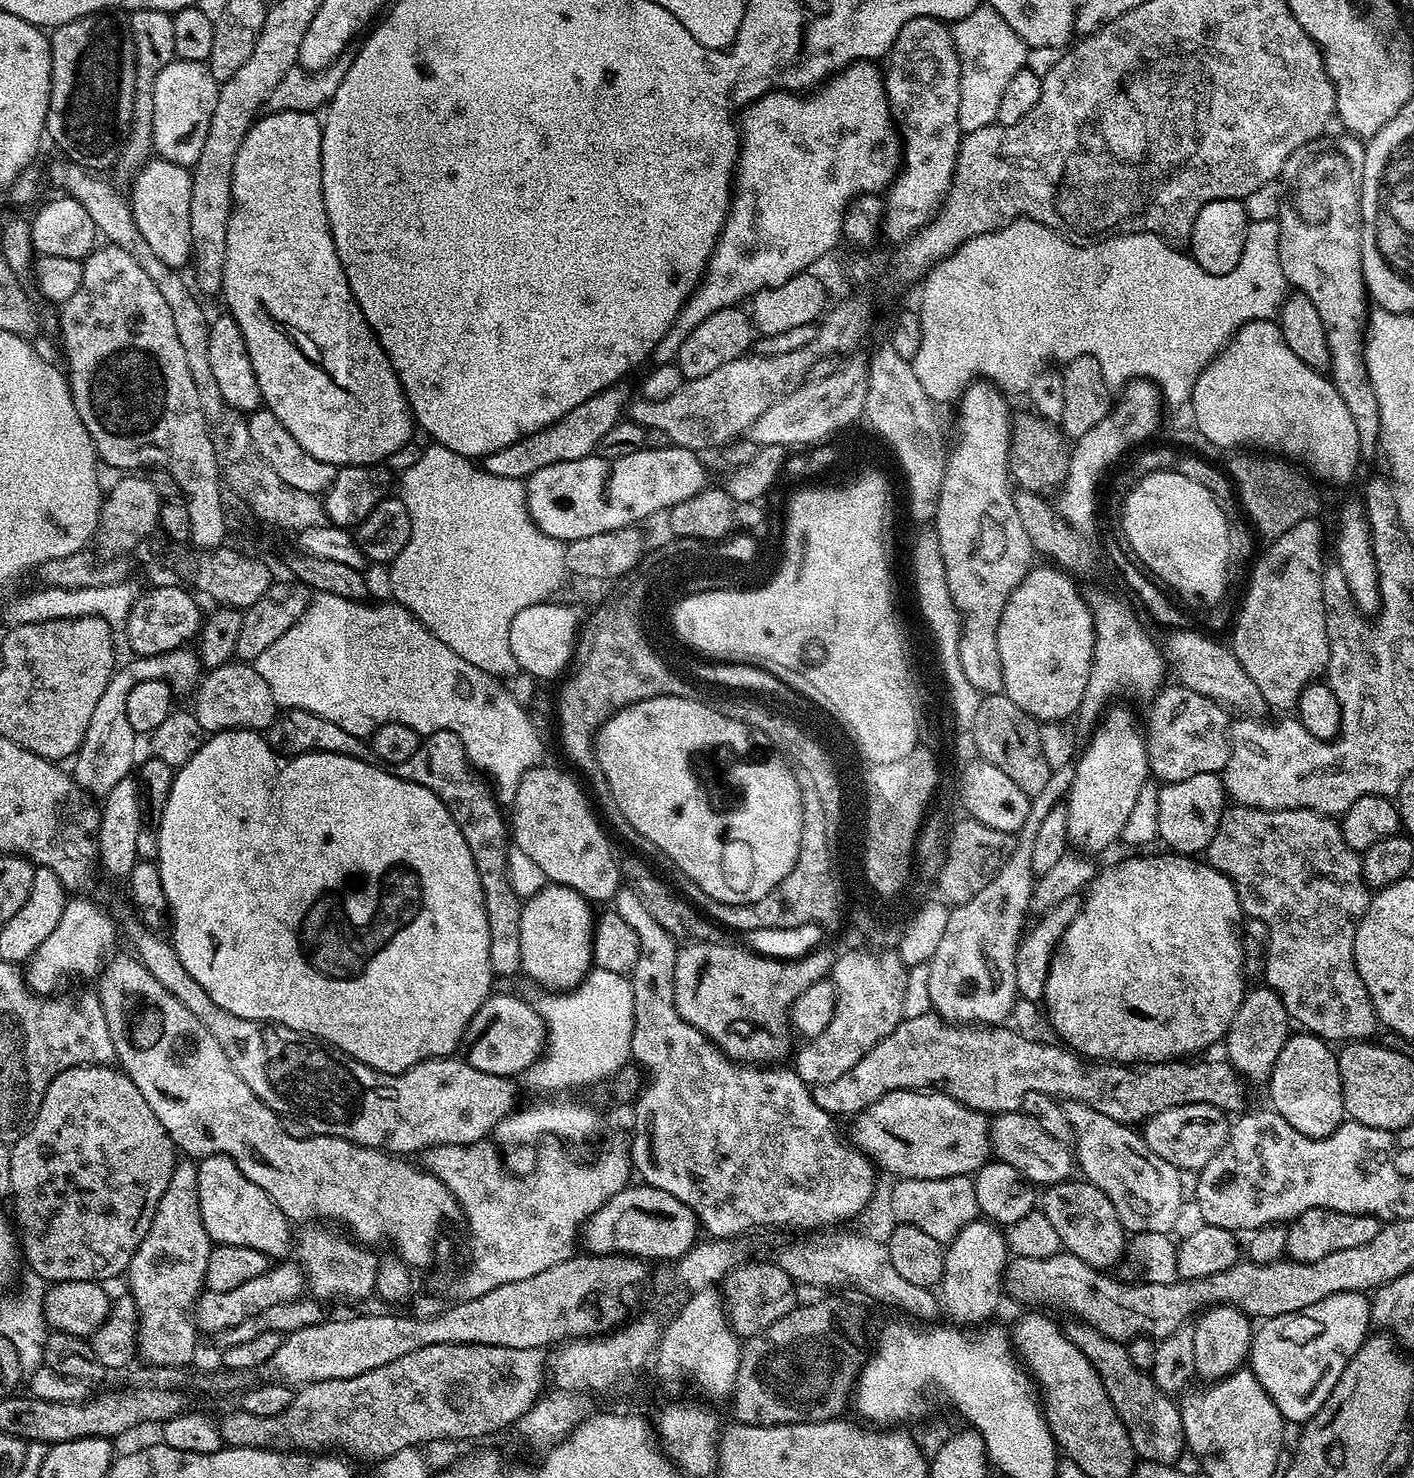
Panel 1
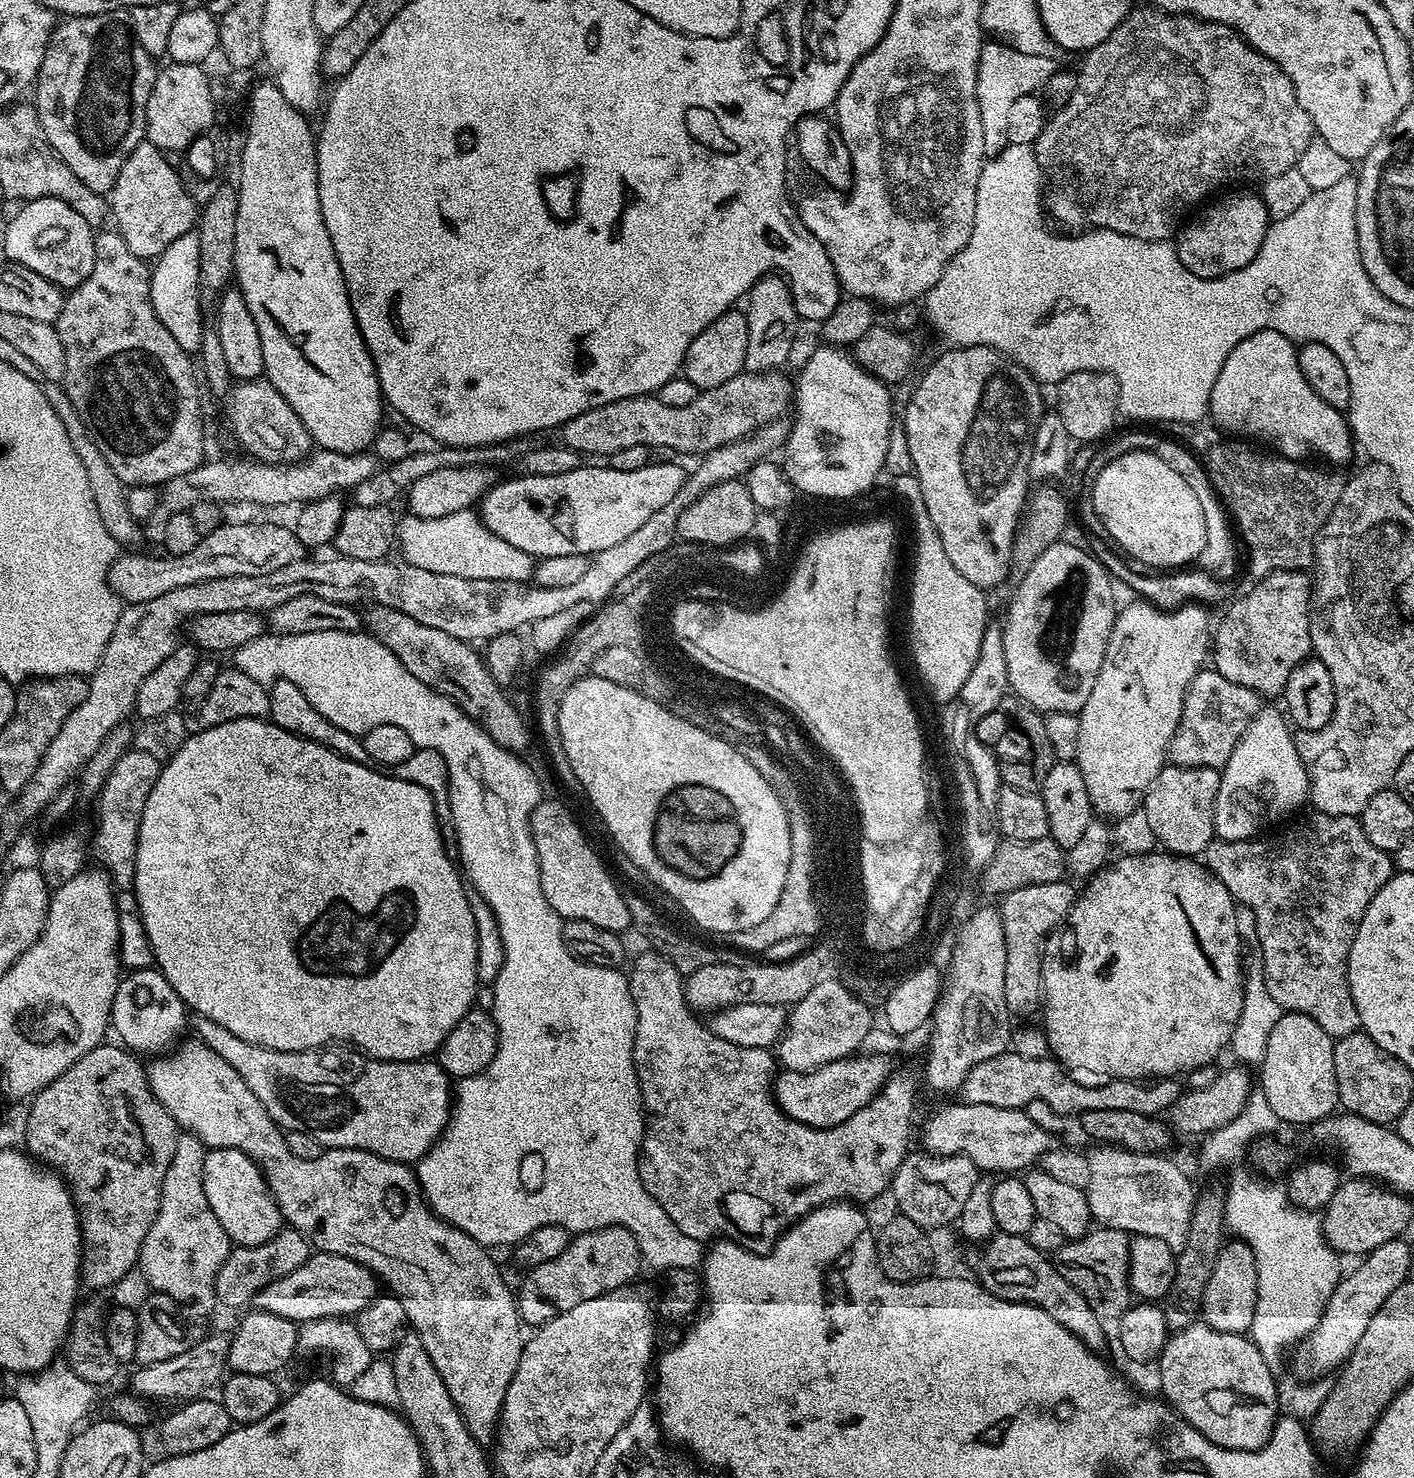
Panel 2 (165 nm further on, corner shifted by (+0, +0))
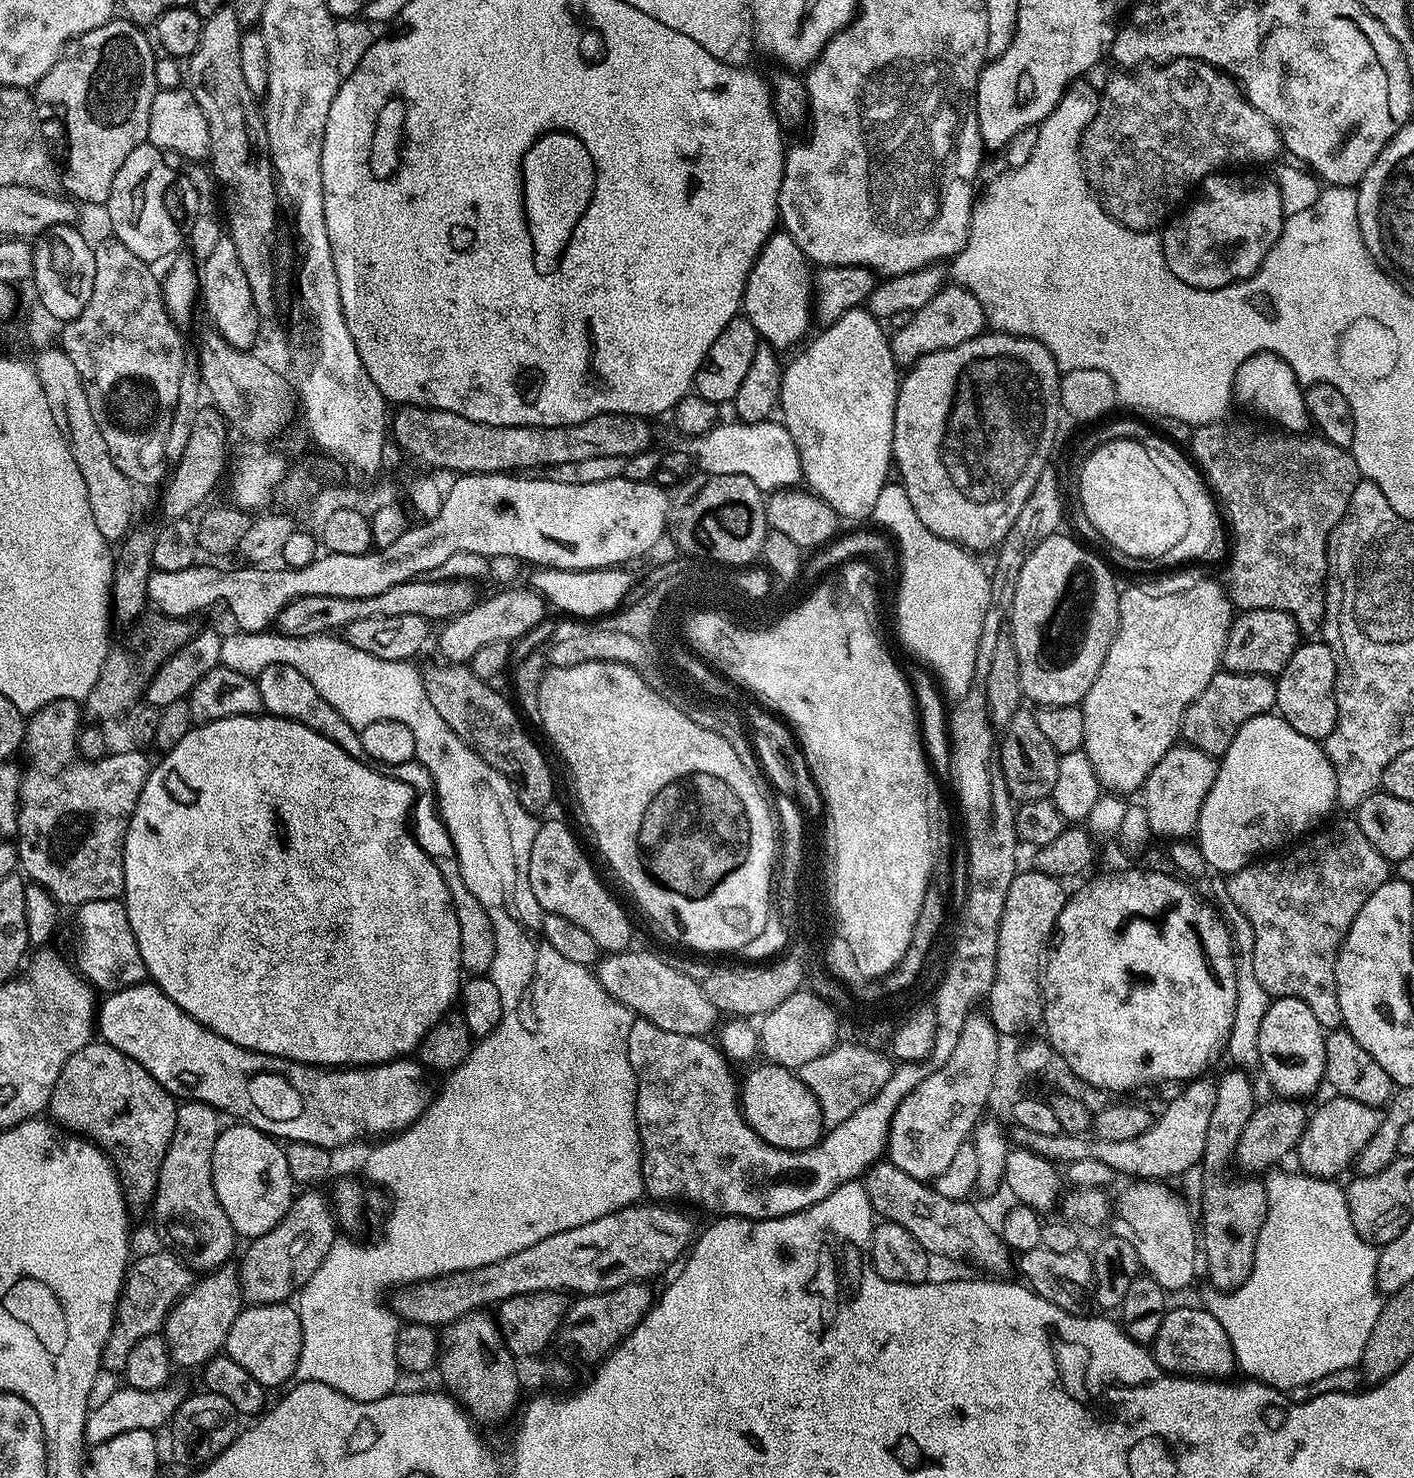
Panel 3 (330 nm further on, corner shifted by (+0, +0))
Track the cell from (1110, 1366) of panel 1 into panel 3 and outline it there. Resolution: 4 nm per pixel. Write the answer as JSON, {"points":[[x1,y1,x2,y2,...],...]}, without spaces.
{"points":[[887,1158,873,1164,862,1183,873,1213,881,1221,889,1220,910,1230,910,1234,914,1234,914,1238,918,1238,920,1245,933,1257,949,1256,952,1260,973,1260,984,1271,981,1273,992,1278,1004,1278,1011,1268,1013,1271,1014,1260,1010,1249,1005,1246,999,1231,995,1227,991,1228,976,1213,972,1202,942,1198,935,1186,910,1178,906,1170,898,1170,898,1166,894,1166]]}

